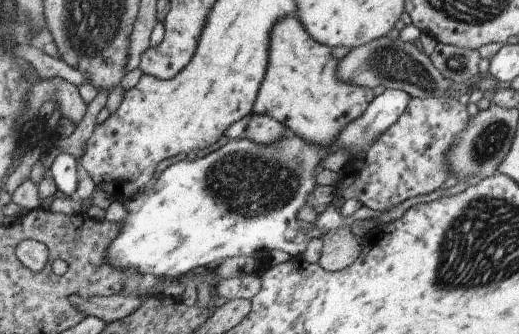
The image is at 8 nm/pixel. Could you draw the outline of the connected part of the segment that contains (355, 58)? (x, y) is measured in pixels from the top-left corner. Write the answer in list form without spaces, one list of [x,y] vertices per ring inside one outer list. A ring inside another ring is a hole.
[[[387,34],[351,48],[343,58],[338,59],[338,68],[334,71],[338,72],[338,79],[345,84],[369,89],[383,85],[385,90],[401,90],[411,98],[445,96],[443,93],[450,85],[416,42],[404,42],[398,37],[390,39]]]

